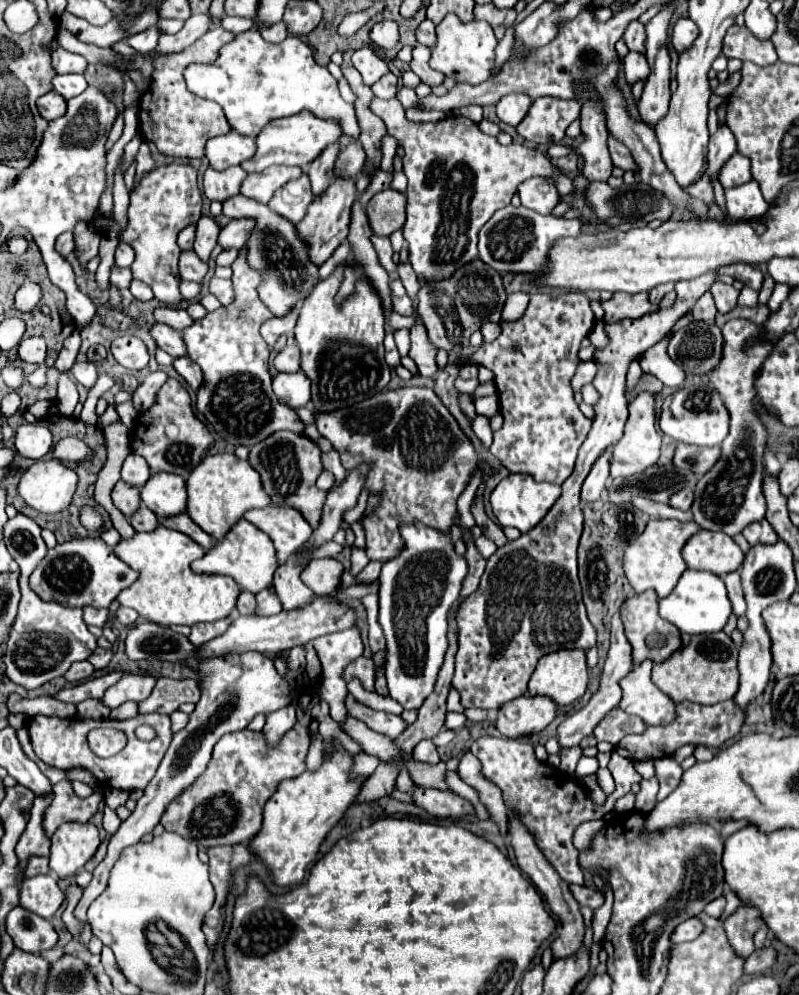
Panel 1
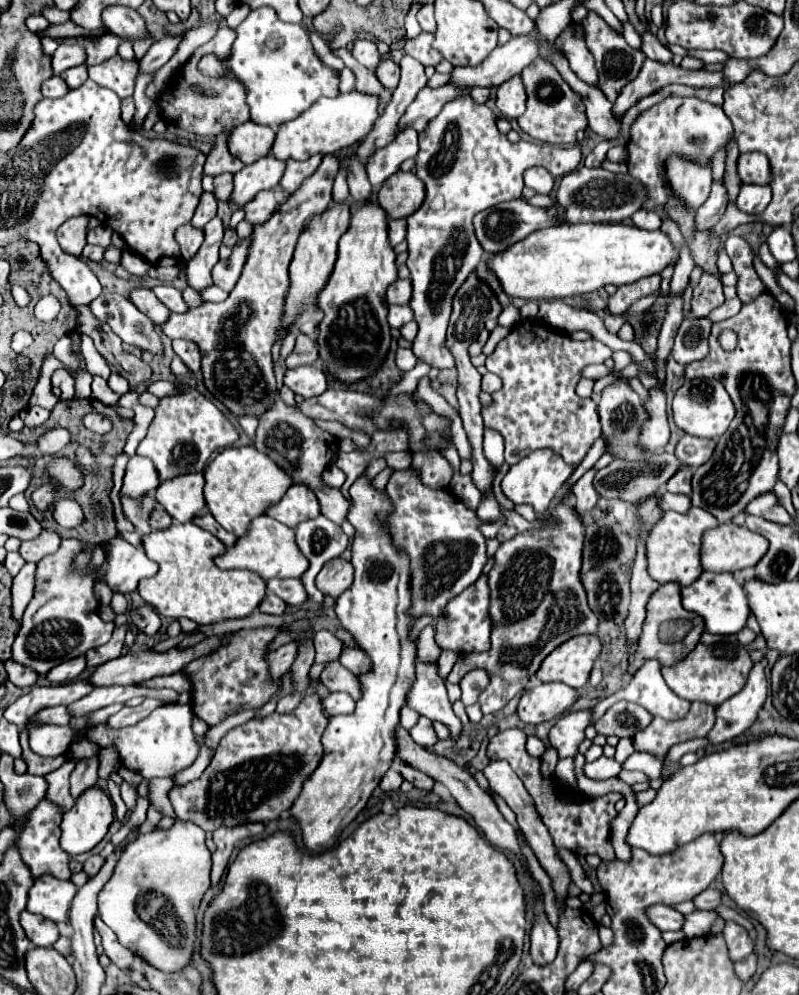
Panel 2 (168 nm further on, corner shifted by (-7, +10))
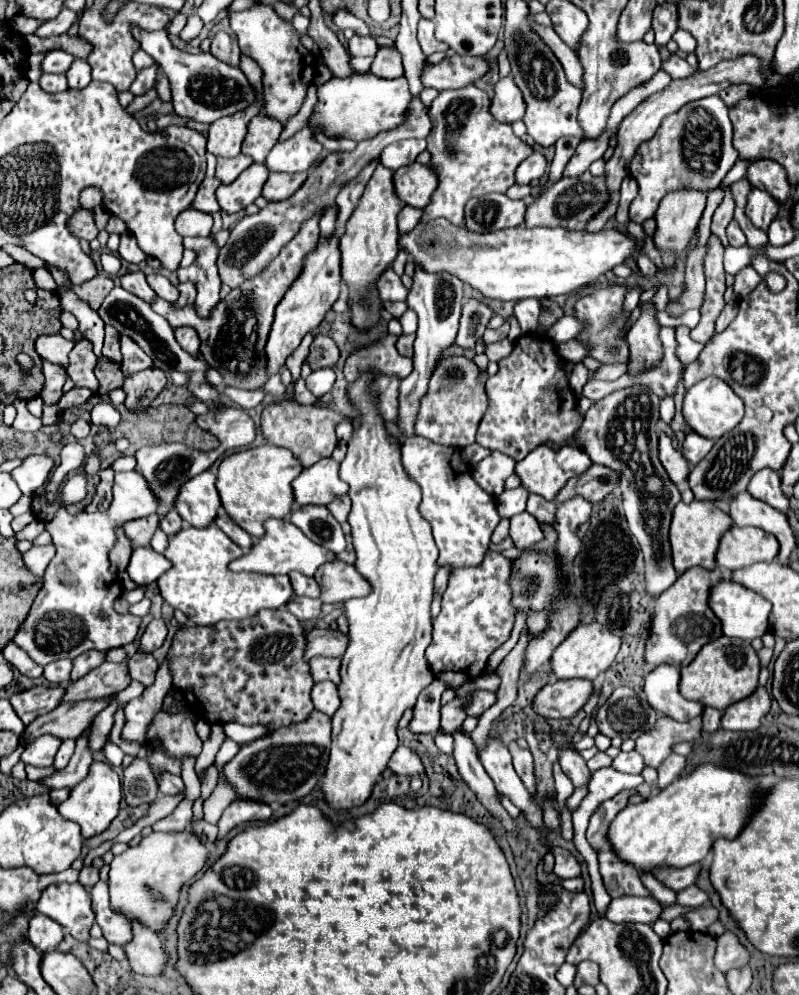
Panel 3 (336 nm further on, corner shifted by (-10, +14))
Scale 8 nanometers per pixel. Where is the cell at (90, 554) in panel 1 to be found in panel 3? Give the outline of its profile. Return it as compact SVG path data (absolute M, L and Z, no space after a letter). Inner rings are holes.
M140 546L134 548L126 572L138 586L146 586L150 582L156 582L170 566L172 564L162 554L154 552L148 546Z

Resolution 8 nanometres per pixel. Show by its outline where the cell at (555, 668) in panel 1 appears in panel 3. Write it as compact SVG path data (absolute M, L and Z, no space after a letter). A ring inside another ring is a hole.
M580 624L580 628L574 628L568 640L564 640L564 644L560 644L560 648L556 648L556 652L552 654L550 670L556 678L596 680L596 676L602 674L614 662L618 650L620 650L620 636L604 628L602 624Z

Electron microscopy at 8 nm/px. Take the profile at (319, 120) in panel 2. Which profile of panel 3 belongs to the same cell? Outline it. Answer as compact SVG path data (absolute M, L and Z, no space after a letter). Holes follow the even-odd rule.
M372 74L336 78L332 76L328 82L318 86L318 102L310 116L310 128L320 130L328 138L350 138L354 142L362 142L366 138L376 136L382 130L394 128L404 120L404 112L408 102L412 100L408 92L408 82L402 78L384 80Z

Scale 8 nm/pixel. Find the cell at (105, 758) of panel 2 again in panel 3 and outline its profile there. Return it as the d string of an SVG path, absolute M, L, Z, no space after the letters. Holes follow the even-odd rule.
M168 658L162 660L156 672L156 682L144 690L142 696L130 700L124 708L124 728L122 728L122 740L124 742L138 742L144 744L144 728L148 728L148 722L156 712L160 712L164 696L172 688L172 670L168 664Z

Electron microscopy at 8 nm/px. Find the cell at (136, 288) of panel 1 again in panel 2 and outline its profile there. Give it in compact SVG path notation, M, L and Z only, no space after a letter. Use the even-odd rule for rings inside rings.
M123 250L121 266L133 276L145 276L147 270L149 270L149 262L141 254L137 254L133 250Z

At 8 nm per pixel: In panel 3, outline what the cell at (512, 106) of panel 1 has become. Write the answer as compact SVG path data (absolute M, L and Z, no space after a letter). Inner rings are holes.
M508 74L508 76L500 78L498 84L494 86L494 90L496 90L496 94L494 94L492 106L490 106L490 112L494 114L494 118L500 122L520 120L526 112L526 102L522 98L522 92L514 84L512 76Z

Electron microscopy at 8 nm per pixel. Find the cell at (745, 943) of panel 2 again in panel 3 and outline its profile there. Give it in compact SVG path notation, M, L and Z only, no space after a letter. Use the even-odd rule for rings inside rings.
M728 930L718 938L718 948L716 948L716 968L720 968L722 972L728 972L732 968L740 968L744 964L748 964L750 954L748 950L740 944L738 936Z

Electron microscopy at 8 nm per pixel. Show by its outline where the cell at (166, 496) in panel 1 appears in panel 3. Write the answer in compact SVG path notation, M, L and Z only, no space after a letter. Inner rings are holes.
M206 470L200 476L194 476L186 484L182 484L176 496L176 510L184 522L196 528L204 528L212 524L216 512L220 508L220 498L216 490L216 476L214 472Z

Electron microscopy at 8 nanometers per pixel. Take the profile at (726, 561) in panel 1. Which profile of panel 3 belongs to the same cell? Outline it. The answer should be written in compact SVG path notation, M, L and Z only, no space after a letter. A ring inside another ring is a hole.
M732 526L720 540L716 552L716 566L734 572L738 568L756 564L756 562L772 562L778 552L778 540L754 526Z

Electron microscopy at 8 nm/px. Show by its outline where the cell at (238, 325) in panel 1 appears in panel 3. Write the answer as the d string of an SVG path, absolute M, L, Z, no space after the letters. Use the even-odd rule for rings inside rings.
M316 212L310 220L306 220L300 226L298 234L278 252L276 258L270 260L266 270L244 280L240 284L240 288L232 290L226 298L222 298L210 310L210 316L206 316L206 318L198 316L194 304L174 306L174 304L168 304L166 300L156 300L152 304L154 312L164 316L172 328L192 326L198 332L200 340L202 340L200 354L210 368L216 368L222 374L224 386L234 386L234 388L242 388L242 390L262 390L264 384L268 382L264 344L268 340L270 324L274 320L274 308L282 300L288 286L300 274L302 258L316 246L318 238L320 238L320 226L318 226L320 216L322 214Z

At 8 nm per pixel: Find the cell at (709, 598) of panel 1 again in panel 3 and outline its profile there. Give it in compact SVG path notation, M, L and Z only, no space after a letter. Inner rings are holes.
M720 580L718 584L714 584L710 588L710 596L708 596L708 606L712 608L712 612L718 616L720 624L722 624L722 634L730 636L730 638L744 638L744 640L752 640L762 636L768 630L768 614L770 614L770 604L758 596L756 592L748 590L746 586L734 582L734 580Z

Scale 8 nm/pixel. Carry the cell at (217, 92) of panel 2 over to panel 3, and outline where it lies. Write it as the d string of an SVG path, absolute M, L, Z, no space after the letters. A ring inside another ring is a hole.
M218 30L212 36L210 54L214 58L224 60L226 64L230 64L234 68L240 68L240 48L238 48L238 40L234 34L226 34L224 30Z

